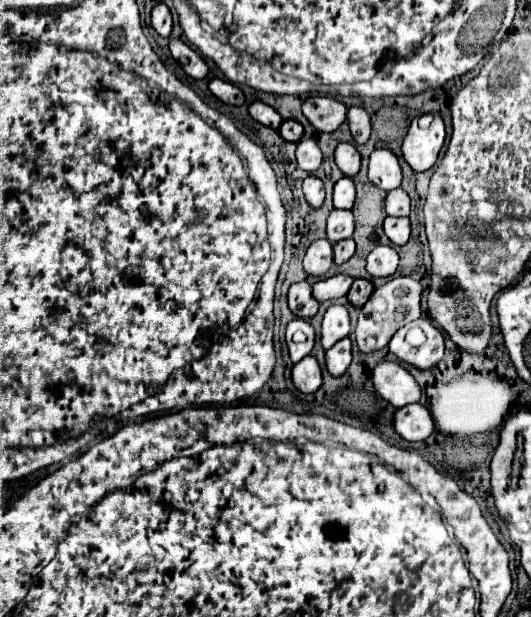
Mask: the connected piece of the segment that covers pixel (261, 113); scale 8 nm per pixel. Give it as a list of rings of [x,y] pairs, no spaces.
[[[252,102],[250,108],[248,108],[248,112],[250,112],[250,116],[256,122],[260,122],[260,124],[272,128],[272,130],[278,130],[280,124],[282,124],[282,116],[274,108],[270,108],[268,104],[264,104],[264,102]]]

